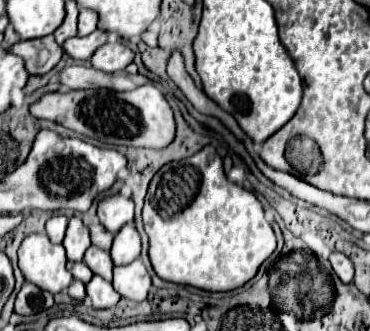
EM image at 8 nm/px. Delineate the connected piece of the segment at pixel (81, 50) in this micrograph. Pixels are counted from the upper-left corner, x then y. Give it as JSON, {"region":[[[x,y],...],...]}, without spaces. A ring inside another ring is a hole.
{"region":[[[95,30],[95,32],[91,32],[91,34],[85,36],[85,38],[75,36],[75,38],[67,40],[67,44],[63,44],[63,50],[65,50],[71,58],[89,60],[89,58],[93,56],[93,52],[95,52],[97,48],[101,48],[107,40],[109,40],[109,34],[107,34],[107,32]]]}

